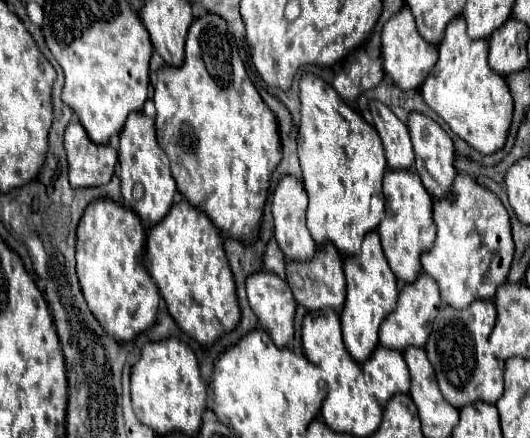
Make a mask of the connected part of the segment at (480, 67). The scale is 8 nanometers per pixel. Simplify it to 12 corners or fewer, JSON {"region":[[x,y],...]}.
{"region":[[455,17],[421,85],[427,105],[479,153],[511,125],[487,41]]}

